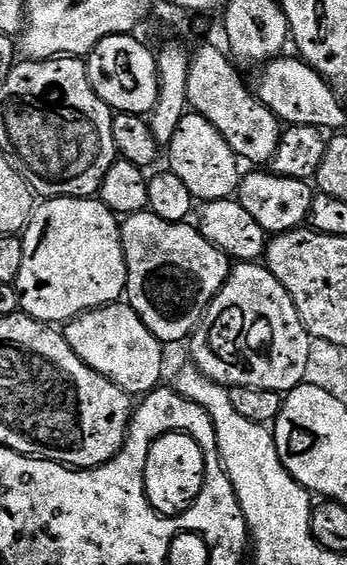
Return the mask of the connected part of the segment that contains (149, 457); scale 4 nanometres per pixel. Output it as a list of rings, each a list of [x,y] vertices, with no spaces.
[[[182,429],[160,432],[151,442],[146,442],[141,470],[149,507],[157,509],[157,515],[165,519],[173,519],[177,513],[189,511],[191,505],[201,498],[201,493],[197,493],[197,489],[207,479],[211,468],[210,459],[210,450],[205,449],[194,435]]]

